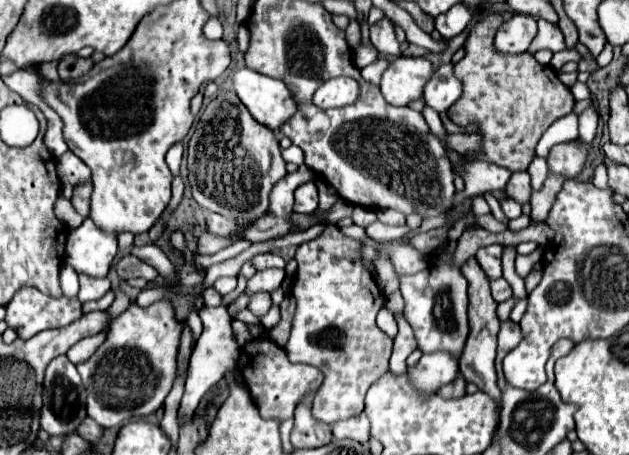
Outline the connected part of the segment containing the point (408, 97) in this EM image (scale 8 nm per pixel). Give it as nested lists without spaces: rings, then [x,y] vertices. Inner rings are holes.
[[[398,57],[382,75],[382,95],[390,105],[408,105],[422,97],[424,85],[432,77],[434,67],[424,57]]]

